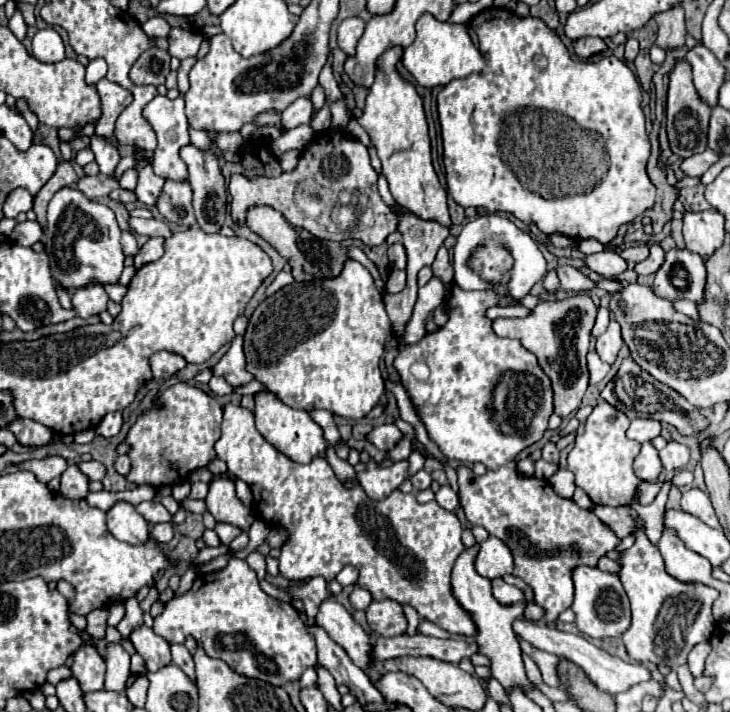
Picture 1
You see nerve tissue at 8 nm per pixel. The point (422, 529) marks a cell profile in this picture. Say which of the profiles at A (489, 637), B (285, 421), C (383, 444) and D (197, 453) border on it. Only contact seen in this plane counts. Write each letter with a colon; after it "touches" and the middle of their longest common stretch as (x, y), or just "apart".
A: touches (457, 599)
B: touches (277, 448)
C: apart
D: touches (220, 432)

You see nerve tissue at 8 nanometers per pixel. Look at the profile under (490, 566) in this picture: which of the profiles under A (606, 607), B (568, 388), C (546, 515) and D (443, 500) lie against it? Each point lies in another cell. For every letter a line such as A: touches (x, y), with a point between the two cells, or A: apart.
A: apart
B: apart
C: touches (508, 547)
D: apart

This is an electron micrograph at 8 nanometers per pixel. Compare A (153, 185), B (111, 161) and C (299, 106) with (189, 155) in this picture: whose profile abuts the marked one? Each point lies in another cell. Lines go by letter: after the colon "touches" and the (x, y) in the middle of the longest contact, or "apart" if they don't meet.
A: apart
B: apart
C: apart

